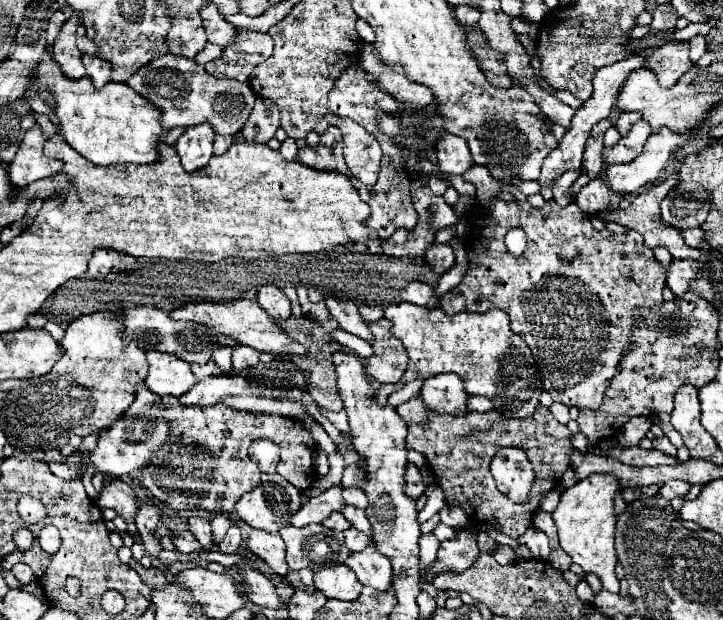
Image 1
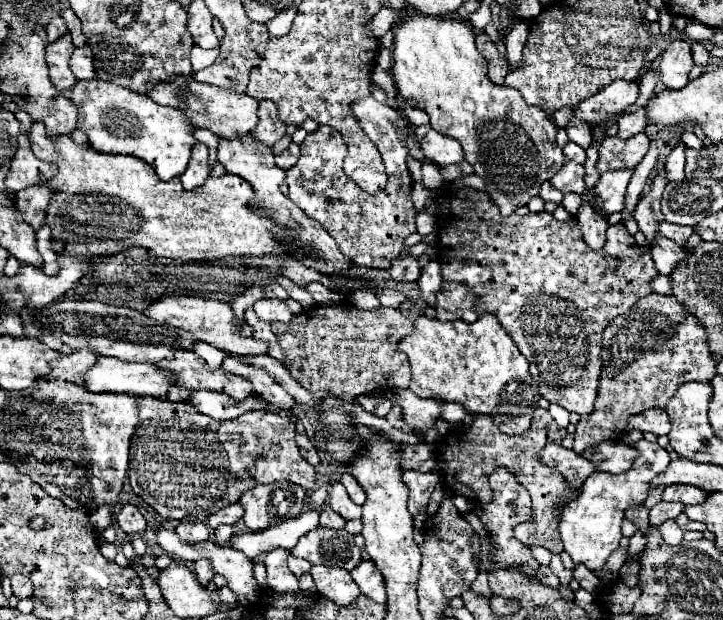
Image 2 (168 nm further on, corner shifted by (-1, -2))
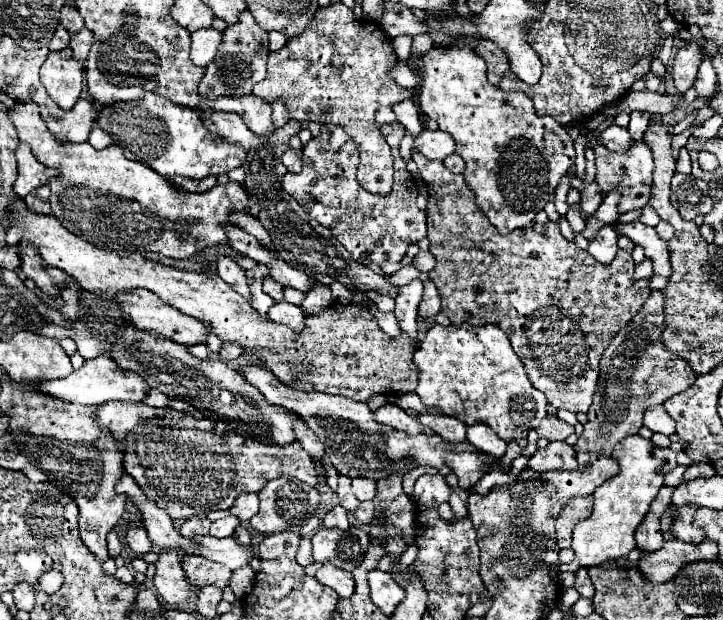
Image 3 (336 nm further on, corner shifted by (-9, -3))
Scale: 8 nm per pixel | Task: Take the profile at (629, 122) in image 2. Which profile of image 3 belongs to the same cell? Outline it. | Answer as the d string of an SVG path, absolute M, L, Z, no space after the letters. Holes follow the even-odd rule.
M633 111L631 113L631 123L629 123L627 131L635 141L643 139L643 135L647 131L647 125L649 125L649 117L651 117L651 113L647 113L647 111L643 111L643 113L641 111Z

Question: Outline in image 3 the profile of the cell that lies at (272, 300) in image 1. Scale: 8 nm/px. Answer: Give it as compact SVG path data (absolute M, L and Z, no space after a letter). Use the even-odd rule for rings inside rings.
M279 301L269 309L269 319L283 323L287 327L291 327L293 331L303 331L305 327L305 315L297 305L291 305L287 301Z

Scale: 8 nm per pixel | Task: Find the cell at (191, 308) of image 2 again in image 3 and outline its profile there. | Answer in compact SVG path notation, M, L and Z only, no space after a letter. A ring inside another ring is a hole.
M139 289L139 291L117 295L115 301L123 307L123 311L127 313L127 317L133 321L133 325L137 329L141 329L141 331L155 331L161 337L167 337L167 339L171 339L175 343L185 345L185 347L191 347L195 343L205 343L207 335L211 333L211 327L205 321L181 313L179 309L167 305L165 301L159 299L159 295L155 295L155 293L147 291L147 289Z

